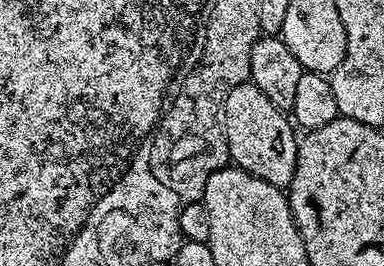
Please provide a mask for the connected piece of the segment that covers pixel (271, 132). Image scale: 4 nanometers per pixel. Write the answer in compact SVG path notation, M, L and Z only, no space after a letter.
M250 81L234 87L223 102L221 122L223 136L227 138L227 154L234 166L248 171L253 177L261 177L261 181L269 181L269 185L274 187L290 188L299 148L297 131L292 120L281 109L277 109L277 105L273 105L273 101L269 101L269 97L261 93L261 89L257 89Z

